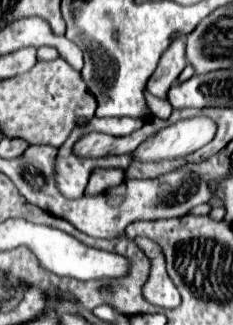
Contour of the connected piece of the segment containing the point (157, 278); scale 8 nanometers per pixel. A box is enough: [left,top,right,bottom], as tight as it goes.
[136,239,182,309]

